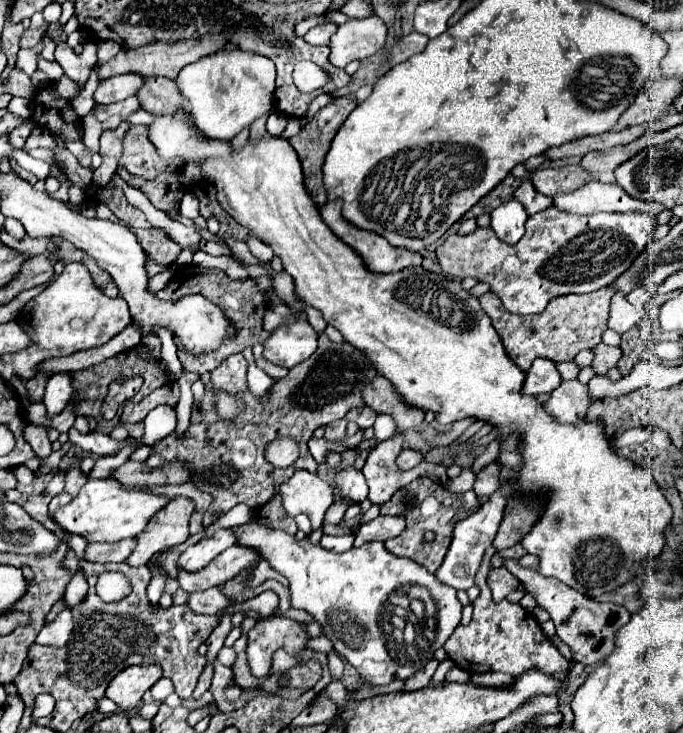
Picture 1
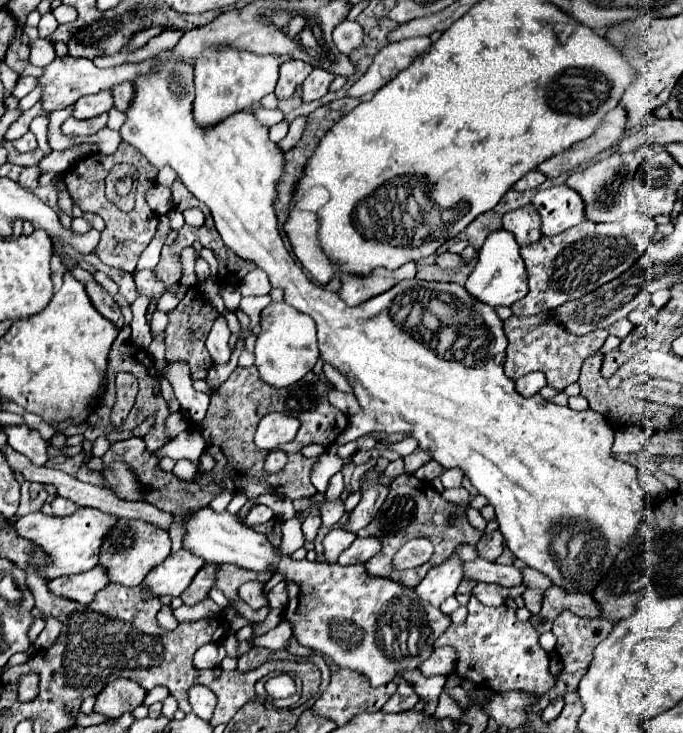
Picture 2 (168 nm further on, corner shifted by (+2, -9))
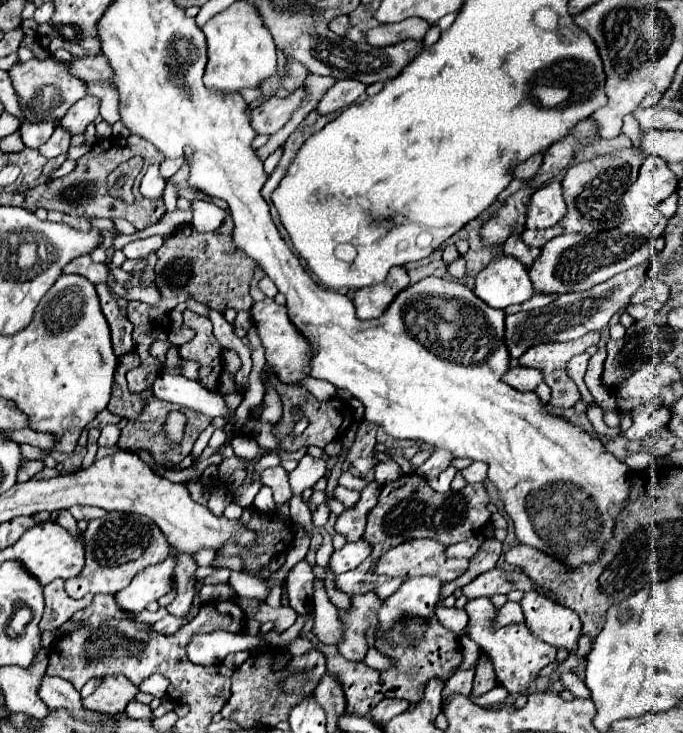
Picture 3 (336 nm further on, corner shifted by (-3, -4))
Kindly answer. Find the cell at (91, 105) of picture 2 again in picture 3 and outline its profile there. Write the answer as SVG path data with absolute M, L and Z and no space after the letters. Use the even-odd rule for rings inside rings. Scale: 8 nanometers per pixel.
M84 97L74 103L66 117L60 119L60 127L66 129L70 135L84 135L86 127L98 117L98 103L92 97Z

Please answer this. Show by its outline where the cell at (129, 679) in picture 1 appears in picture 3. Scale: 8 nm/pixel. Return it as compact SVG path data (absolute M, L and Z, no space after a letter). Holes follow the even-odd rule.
M108 675L96 687L96 691L82 699L84 709L100 713L122 713L130 699L134 699L138 687L128 683L124 675Z

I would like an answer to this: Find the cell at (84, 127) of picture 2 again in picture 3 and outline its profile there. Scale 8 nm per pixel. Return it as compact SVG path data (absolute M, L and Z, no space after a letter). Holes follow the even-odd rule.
M56 127L54 135L44 145L40 145L38 151L40 151L42 157L52 159L52 157L58 157L58 155L66 153L68 151L68 143L70 143L70 137L64 131L60 131L60 127Z

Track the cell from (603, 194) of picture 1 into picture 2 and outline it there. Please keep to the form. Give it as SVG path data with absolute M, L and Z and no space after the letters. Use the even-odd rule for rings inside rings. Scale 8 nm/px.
M567 186L539 190L531 204L543 218L543 236L555 236L571 226L587 222L587 218L583 218L583 198Z

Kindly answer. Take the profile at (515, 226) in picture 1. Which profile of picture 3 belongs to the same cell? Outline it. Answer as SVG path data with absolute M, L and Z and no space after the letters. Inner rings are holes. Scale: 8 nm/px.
M498 257L476 277L476 297L496 309L506 309L514 303L524 303L534 295L528 271L512 257Z

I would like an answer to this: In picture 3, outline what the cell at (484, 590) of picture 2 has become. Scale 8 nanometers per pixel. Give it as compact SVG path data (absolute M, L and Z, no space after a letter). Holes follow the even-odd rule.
M494 567L482 575L478 575L474 581L470 581L468 585L464 585L464 595L468 599L476 599L476 597L490 597L494 593L502 593L506 595L512 589L520 589L520 591L532 591L534 585L532 581L520 571L504 571L500 567Z

